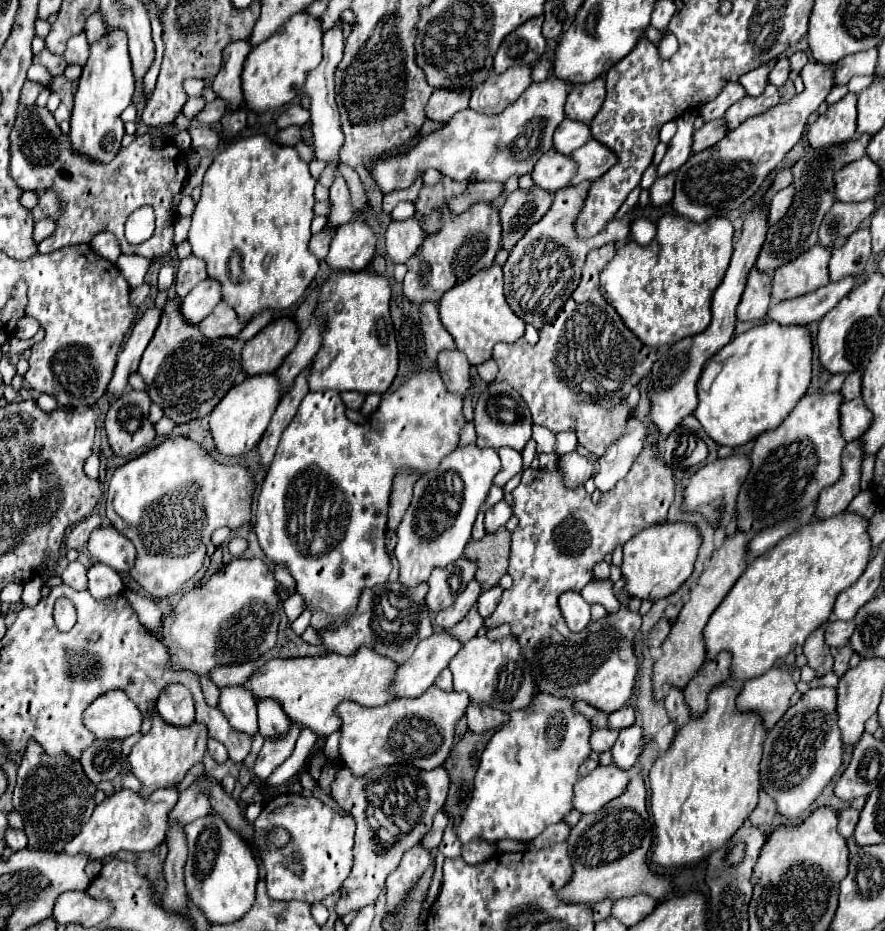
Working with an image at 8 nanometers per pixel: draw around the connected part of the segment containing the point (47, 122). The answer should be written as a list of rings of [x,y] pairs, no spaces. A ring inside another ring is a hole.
[[[36,105],[24,107],[18,113],[10,141],[10,175],[16,185],[30,191],[56,189],[64,207],[54,235],[38,245],[40,253],[50,253],[78,243],[90,243],[96,233],[110,231],[116,235],[120,249],[126,255],[142,255],[150,259],[156,255],[170,255],[174,249],[174,223],[170,221],[170,209],[174,197],[180,193],[188,177],[186,159],[174,143],[156,145],[154,135],[138,135],[128,147],[122,147],[110,163],[96,163],[86,155],[76,155],[68,135],[60,131],[54,115],[46,107]],[[168,149],[176,149],[178,157],[168,157]],[[142,205],[150,205],[154,209],[156,231],[150,241],[130,245],[124,239],[124,223],[126,217]]]

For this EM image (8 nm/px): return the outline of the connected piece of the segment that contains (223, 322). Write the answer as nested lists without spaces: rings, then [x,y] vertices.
[[[220,303],[216,307],[216,311],[212,311],[202,323],[200,329],[208,339],[216,339],[216,337],[234,337],[244,329],[246,323],[240,323],[240,317],[232,311],[232,307],[228,307],[228,303]]]

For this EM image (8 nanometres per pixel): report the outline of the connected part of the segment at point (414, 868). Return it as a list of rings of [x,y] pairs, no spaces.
[[[414,845],[404,853],[400,865],[386,879],[388,889],[386,911],[394,911],[400,905],[400,899],[404,899],[408,889],[424,875],[426,869],[432,867],[432,863],[434,863],[432,853],[422,845]]]

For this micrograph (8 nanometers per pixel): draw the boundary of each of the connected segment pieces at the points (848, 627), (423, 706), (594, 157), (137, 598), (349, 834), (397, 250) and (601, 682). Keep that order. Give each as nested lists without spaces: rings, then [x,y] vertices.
[[[832,621],[826,627],[826,643],[830,647],[846,647],[854,633],[854,621]]]
[[[434,685],[420,697],[396,699],[384,707],[368,709],[352,701],[342,701],[336,709],[342,717],[340,759],[354,775],[366,775],[372,767],[394,763],[436,769],[452,749],[456,723],[464,717],[468,703],[468,695],[456,691],[446,693]]]
[[[590,139],[584,147],[572,153],[572,159],[578,163],[578,173],[572,179],[572,185],[582,181],[596,181],[610,167],[616,165],[616,155],[612,149],[604,147],[600,141]]]
[[[124,591],[124,595],[126,595],[126,599],[130,599],[130,605],[132,605],[134,611],[138,613],[140,623],[150,631],[150,635],[160,637],[160,617],[162,617],[162,613],[160,613],[156,601],[150,599],[150,597],[138,595],[138,593],[134,593],[134,591],[132,591],[132,593],[130,593],[130,591],[128,591],[128,593]]]
[[[281,794],[268,801],[254,821],[254,829],[258,835],[264,835],[272,827],[284,827],[292,835],[292,845],[286,847],[288,853],[300,853],[302,875],[294,875],[288,861],[286,851],[264,851],[264,867],[266,867],[266,885],[268,895],[274,900],[298,900],[309,904],[321,902],[324,897],[338,891],[344,879],[350,875],[352,859],[354,859],[354,819],[350,815],[340,815],[332,807],[324,805],[318,797],[304,798],[300,794]]]
[[[410,217],[404,221],[390,221],[386,229],[386,251],[394,263],[404,263],[412,257],[424,239],[422,225],[418,217]]]
[[[650,443],[634,461],[628,475],[618,481],[612,491],[602,493],[600,501],[594,503],[584,487],[566,487],[564,473],[560,469],[524,469],[520,485],[512,491],[514,495],[514,515],[518,517],[518,527],[512,531],[512,551],[508,573],[514,585],[502,593],[496,611],[486,619],[488,627],[498,627],[502,623],[512,625],[512,635],[522,645],[522,655],[532,667],[532,675],[540,691],[552,695],[564,695],[568,699],[582,699],[604,713],[614,713],[622,709],[634,693],[634,683],[638,677],[640,661],[634,653],[634,639],[640,631],[642,617],[638,611],[630,611],[626,605],[618,613],[610,613],[596,623],[590,623],[584,631],[572,633],[558,609],[558,599],[567,590],[580,592],[593,579],[592,567],[602,561],[616,545],[624,545],[644,527],[666,521],[668,507],[674,501],[674,475],[660,461],[660,447]]]

